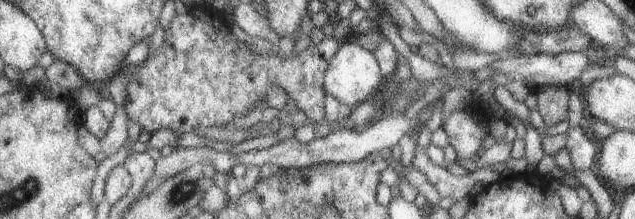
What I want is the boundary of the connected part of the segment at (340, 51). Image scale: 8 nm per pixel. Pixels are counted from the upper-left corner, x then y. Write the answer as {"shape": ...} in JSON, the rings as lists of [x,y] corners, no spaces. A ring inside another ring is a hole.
{"shape":[[[348,38],[340,43],[336,53],[330,58],[322,76],[321,88],[325,96],[354,108],[377,92],[382,78],[371,52],[357,46],[353,39]]]}

